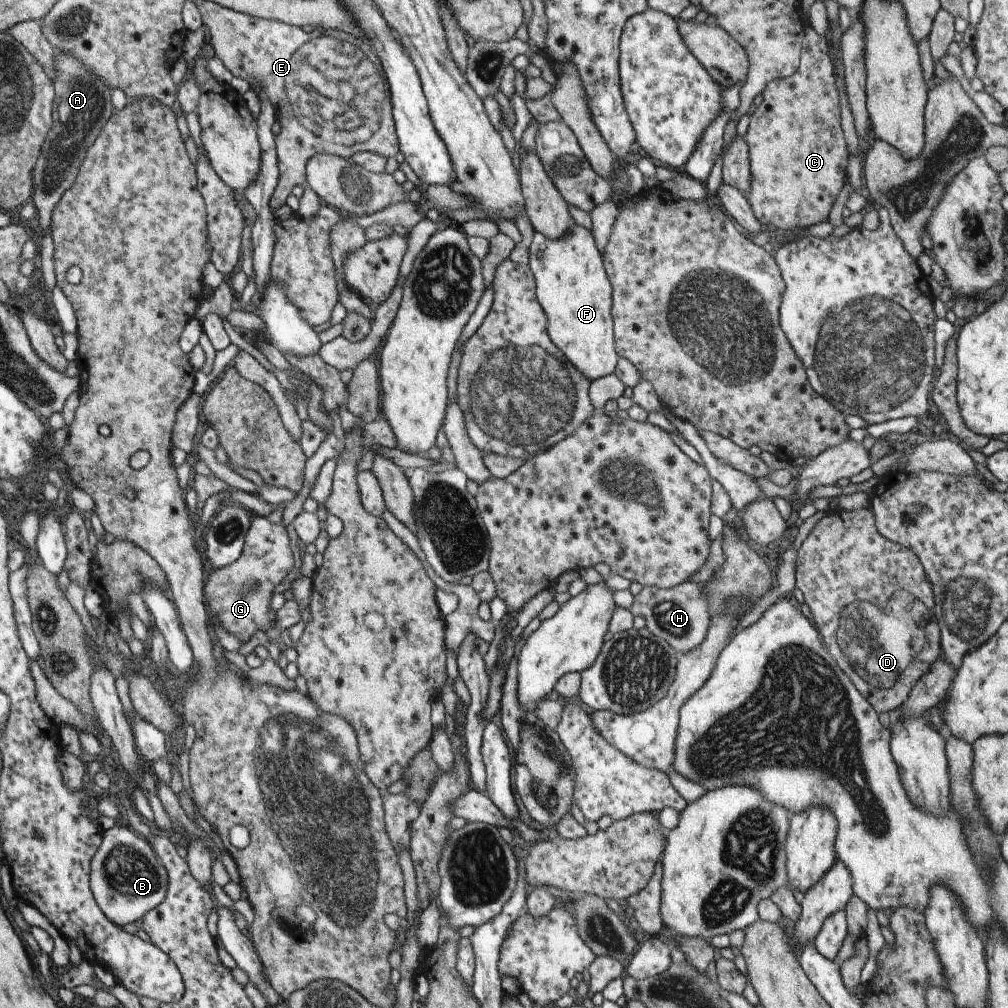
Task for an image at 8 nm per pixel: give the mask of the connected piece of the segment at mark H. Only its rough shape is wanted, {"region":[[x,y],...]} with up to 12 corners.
{"region":[[700,582],[645,586],[629,611],[680,654],[711,624]]}

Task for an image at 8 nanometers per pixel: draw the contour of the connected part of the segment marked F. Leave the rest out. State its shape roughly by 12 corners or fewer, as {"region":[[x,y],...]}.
{"region":[[592,230],[534,232],[548,336],[588,380],[614,373],[613,290]]}

